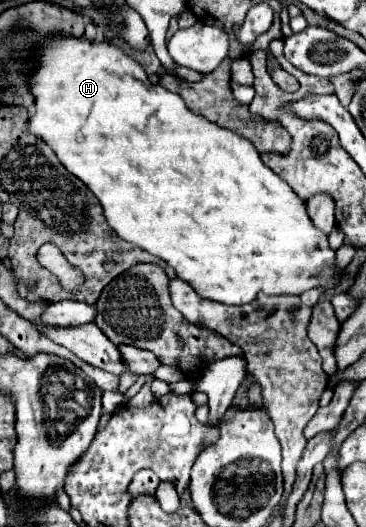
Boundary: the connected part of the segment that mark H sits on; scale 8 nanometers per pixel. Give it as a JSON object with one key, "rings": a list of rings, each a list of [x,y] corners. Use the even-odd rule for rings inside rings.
{"rings":[[[68,36],[50,38],[40,48],[40,60],[36,60],[36,72],[32,72],[32,94],[36,96],[36,106],[34,110],[30,110],[30,130],[36,136],[44,138],[44,142],[48,142],[50,148],[56,152],[58,160],[92,190],[92,194],[100,200],[104,208],[104,216],[110,228],[126,242],[136,244],[138,248],[170,264],[176,270],[178,278],[184,280],[188,286],[192,286],[198,296],[228,306],[242,306],[256,300],[260,292],[268,296],[282,296],[282,294],[300,296],[302,292],[312,288],[322,288],[326,292],[332,276],[340,274],[340,270],[336,268],[336,252],[328,246],[328,234],[320,232],[312,224],[306,212],[306,202],[298,198],[292,186],[284,182],[278,174],[274,174],[268,166],[264,166],[254,144],[244,136],[220,128],[218,124],[206,120],[204,116],[198,116],[192,110],[188,110],[184,100],[180,100],[180,96],[164,90],[164,86],[160,84],[152,84],[144,68],[136,64],[130,56],[126,56],[118,46],[110,42],[88,42],[86,38],[80,40],[68,40]],[[324,270],[328,270],[328,276],[322,276]]]}

